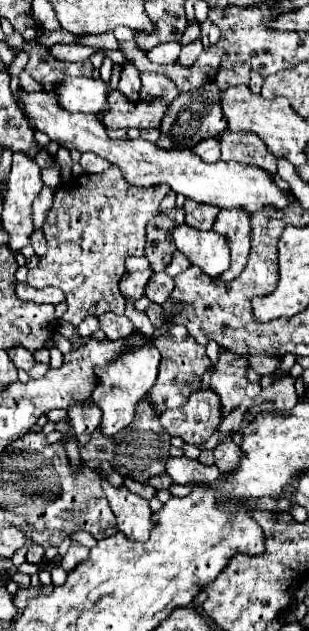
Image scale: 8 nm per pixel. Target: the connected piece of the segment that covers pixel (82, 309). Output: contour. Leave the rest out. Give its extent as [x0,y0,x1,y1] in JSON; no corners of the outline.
[28,166,170,326]

